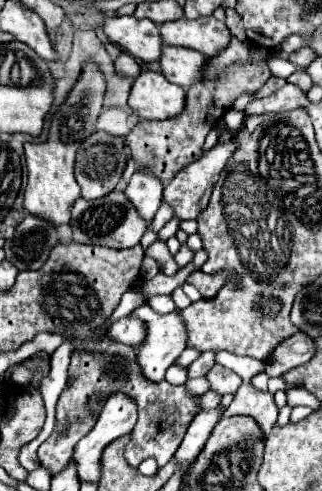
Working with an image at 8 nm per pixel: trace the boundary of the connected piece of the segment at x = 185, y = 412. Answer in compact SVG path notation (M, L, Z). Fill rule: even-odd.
M105 336L75 350L75 354L71 356L69 374L75 376L75 382L71 388L67 388L61 394L61 398L57 402L57 424L55 424L53 434L39 446L39 460L49 470L65 466L67 460L71 458L73 446L81 440L81 436L85 432L91 430L95 418L91 416L87 400L93 394L111 396L113 392L121 390L137 400L139 420L131 432L131 442L127 444L124 452L127 462L131 466L139 464L147 456L153 456L159 466L167 464L169 458L179 448L189 422L199 412L197 398L187 396L183 386L173 386L165 380L161 384L147 384L149 380L145 380L141 376L141 372L137 372L137 362L133 360L133 348L119 344L119 342L105 340ZM61 430L67 430L67 432L61 434Z

